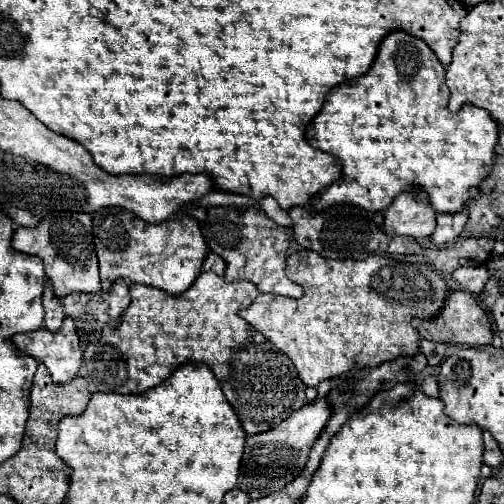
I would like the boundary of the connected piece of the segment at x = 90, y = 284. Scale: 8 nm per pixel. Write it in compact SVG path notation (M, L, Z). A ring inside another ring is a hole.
M78 214L76 216L48 216L36 228L18 228L12 236L12 248L30 256L38 256L44 262L46 278L52 282L54 296L64 298L72 292L100 292L100 276L98 276L98 258L92 240L92 216Z

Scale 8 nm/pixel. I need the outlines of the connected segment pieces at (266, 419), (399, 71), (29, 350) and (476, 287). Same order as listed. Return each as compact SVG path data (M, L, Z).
M202 272L196 282L180 296L168 296L152 286L134 284L130 286L132 302L128 310L122 314L122 322L118 328L106 326L98 342L88 344L84 352L84 368L98 392L116 392L116 394L140 394L156 384L164 382L178 366L200 362L206 364L216 380L220 380L222 392L234 412L240 418L240 424L248 436L268 432L282 420L286 420L292 412L302 408L306 402L304 390L306 386L298 378L298 372L288 356L274 348L258 330L254 330L246 320L238 316L238 310L248 308L258 296L258 288L248 282L226 282L214 272Z
M396 30L382 40L378 56L364 76L330 90L322 110L306 128L306 140L310 146L336 156L342 162L342 176L318 196L320 204L316 204L316 208L352 204L368 212L384 212L398 194L408 190L414 192L416 188L422 188L428 194L434 212L454 214L462 212L470 204L470 190L478 188L492 170L498 144L498 124L486 110L470 104L458 114L452 114L448 110L450 92L444 74L444 66L428 44Z
M70 318L62 322L58 332L36 330L32 334L16 334L12 336L12 342L20 352L42 362L56 384L74 380L82 366L80 340Z
M486 264L474 266L474 268L472 268L472 266L466 266L466 268L458 268L458 270L452 274L452 278L454 278L460 286L464 286L466 292L478 294L478 292L484 288L486 280L488 280L488 270L486 270Z

